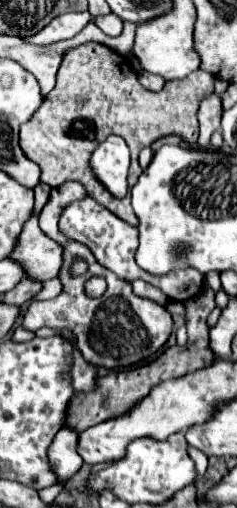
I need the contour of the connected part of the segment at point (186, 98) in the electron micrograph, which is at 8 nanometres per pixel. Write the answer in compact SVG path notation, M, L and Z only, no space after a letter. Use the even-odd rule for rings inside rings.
M86 42L82 46L64 52L64 66L60 66L58 70L58 82L54 90L42 102L32 118L20 125L20 146L24 154L40 166L42 170L40 180L44 184L56 188L62 186L62 182L80 182L90 198L94 198L104 208L112 210L118 218L136 226L138 220L130 206L130 196L126 196L124 200L114 200L112 196L102 200L100 182L94 180L88 166L88 158L94 152L94 146L102 142L102 138L106 138L108 134L118 134L126 140L132 152L132 164L128 176L128 184L132 188L138 176L142 174L142 168L138 166L138 154L154 140L164 138L168 134L176 134L190 148L196 146L198 140L196 114L200 102L212 94L212 88L214 88L212 76L196 70L184 80L166 82L160 92L150 92L138 82L138 76L126 58L118 56L116 66L116 52L112 48L96 42Z

